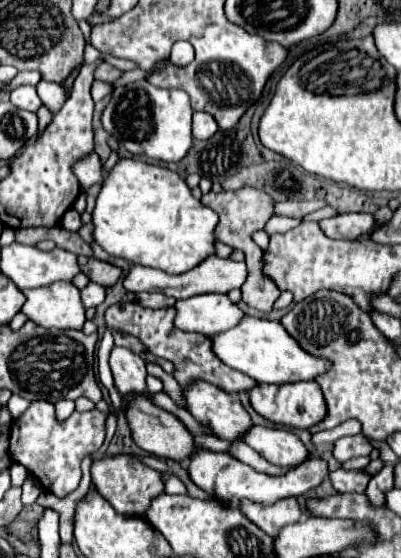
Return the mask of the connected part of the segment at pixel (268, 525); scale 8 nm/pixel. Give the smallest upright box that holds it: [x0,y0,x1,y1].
[240,497,302,535]

